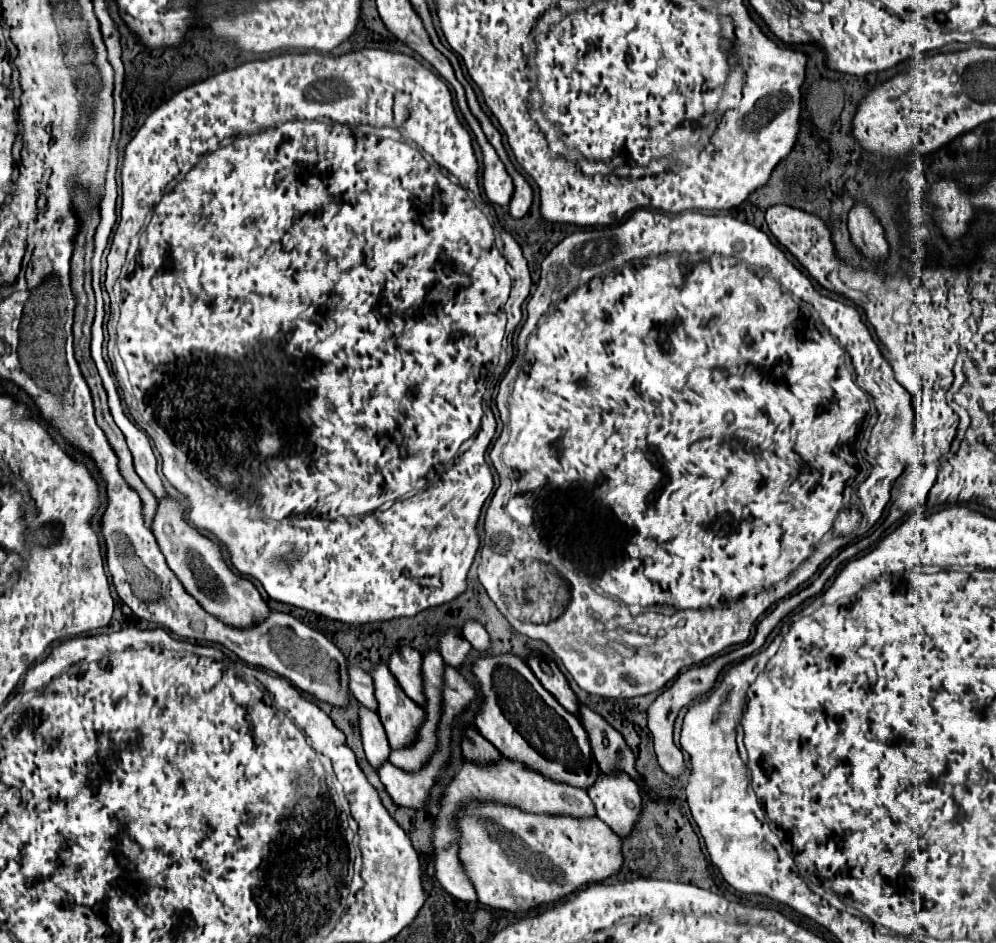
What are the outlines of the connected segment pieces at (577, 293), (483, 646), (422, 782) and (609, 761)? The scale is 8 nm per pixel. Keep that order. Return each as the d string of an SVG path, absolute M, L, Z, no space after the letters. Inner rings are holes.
M642 208L634 211L630 218L626 218L626 222L594 230L580 230L566 236L542 260L540 266L540 282L536 286L536 292L528 300L528 320L518 336L518 356L501 379L495 398L504 430L496 440L490 458L494 460L502 454L506 470L500 470L502 486L498 494L494 494L486 510L486 536L482 546L482 564L478 566L478 578L492 602L508 618L508 622L520 634L532 640L546 642L582 690L604 698L644 696L662 690L670 680L678 676L682 668L700 664L734 644L748 642L754 622L770 606L810 580L818 566L834 550L844 548L856 536L864 534L878 522L884 506L890 500L892 484L908 464L904 448L914 438L912 400L906 388L896 382L892 366L882 356L876 341L872 340L866 324L862 324L858 310L816 292L808 276L804 276L762 230L731 215L709 214L700 210L686 210L674 215ZM844 344L848 344L848 354L852 358L858 382L852 380L850 372L846 372ZM870 396L872 400L876 400L878 422L872 426L866 448L868 460L864 460L864 454L860 452L858 432L862 426L862 418L866 418L870 412ZM852 490L856 490L864 514L860 528L852 536L820 542L822 536L832 528L838 512L848 506ZM546 562L570 562L576 572L581 572L581 578L574 576L570 568L560 568L558 564ZM656 604L672 608L658 608L656 612L650 612L650 606ZM676 614L682 616L682 622L674 624ZM640 634L656 636L658 642L644 648L636 646L634 642Z
M468 622L464 628L462 628L462 634L464 638L472 644L474 650L478 650L480 654L486 654L490 650L490 636L488 632L484 630L482 624L478 622Z
M444 746L442 752L436 754L430 764L426 764L420 772L410 774L404 772L396 766L392 766L390 762L384 762L378 770L380 780L386 788L386 792L390 794L390 798L404 808L412 808L412 810L422 810L428 804L432 786L438 782L442 768L446 766L446 756L444 756Z
M580 706L580 722L588 732L600 770L616 772L616 768L620 768L620 772L628 772L628 776L632 776L632 780L636 780L638 786L644 788L644 782L640 780L640 774L634 766L636 756L624 742L622 734L614 730L602 716L592 712L588 706Z

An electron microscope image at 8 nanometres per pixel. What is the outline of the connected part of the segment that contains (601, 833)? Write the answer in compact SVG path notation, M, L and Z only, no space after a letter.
M476 802L472 806L468 806L466 810L460 812L458 816L458 828L462 832L460 838L460 860L468 872L468 876L474 882L474 888L480 896L480 902L498 910L508 910L508 912L528 912L532 908L538 908L542 904L550 904L550 902L558 902L570 894L574 894L576 890L580 890L582 886L590 884L590 882L602 882L610 876L616 876L622 868L622 840L618 836L614 836L614 832L598 818L570 818L570 816L540 816L540 814L528 814L522 812L518 808L512 806L500 806L500 804L490 804L490 802Z

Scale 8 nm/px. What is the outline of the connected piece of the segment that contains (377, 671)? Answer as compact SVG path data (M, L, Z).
M378 664L372 668L372 678L378 698L378 714L386 728L390 748L408 748L416 740L416 728L424 722L424 710L404 696L388 666Z

